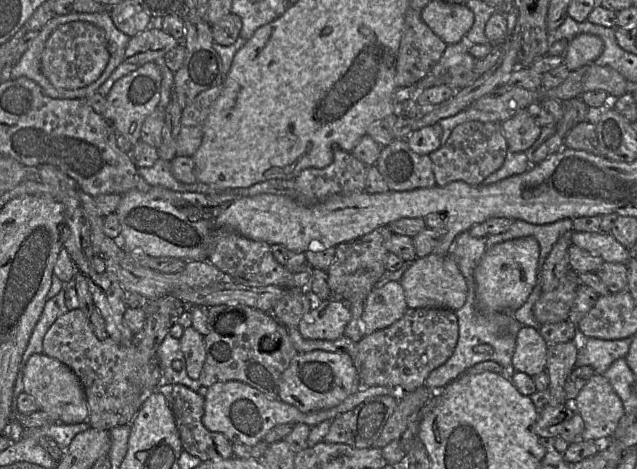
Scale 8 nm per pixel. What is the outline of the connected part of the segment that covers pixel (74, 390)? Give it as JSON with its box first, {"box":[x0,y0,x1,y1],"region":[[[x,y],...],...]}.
{"box":[23,354,88,424],"region":[[[33,354],[23,372],[23,391],[35,398],[40,410],[49,414],[56,423],[75,424],[88,421],[88,404],[83,385],[77,375],[59,360],[42,354]]]}

